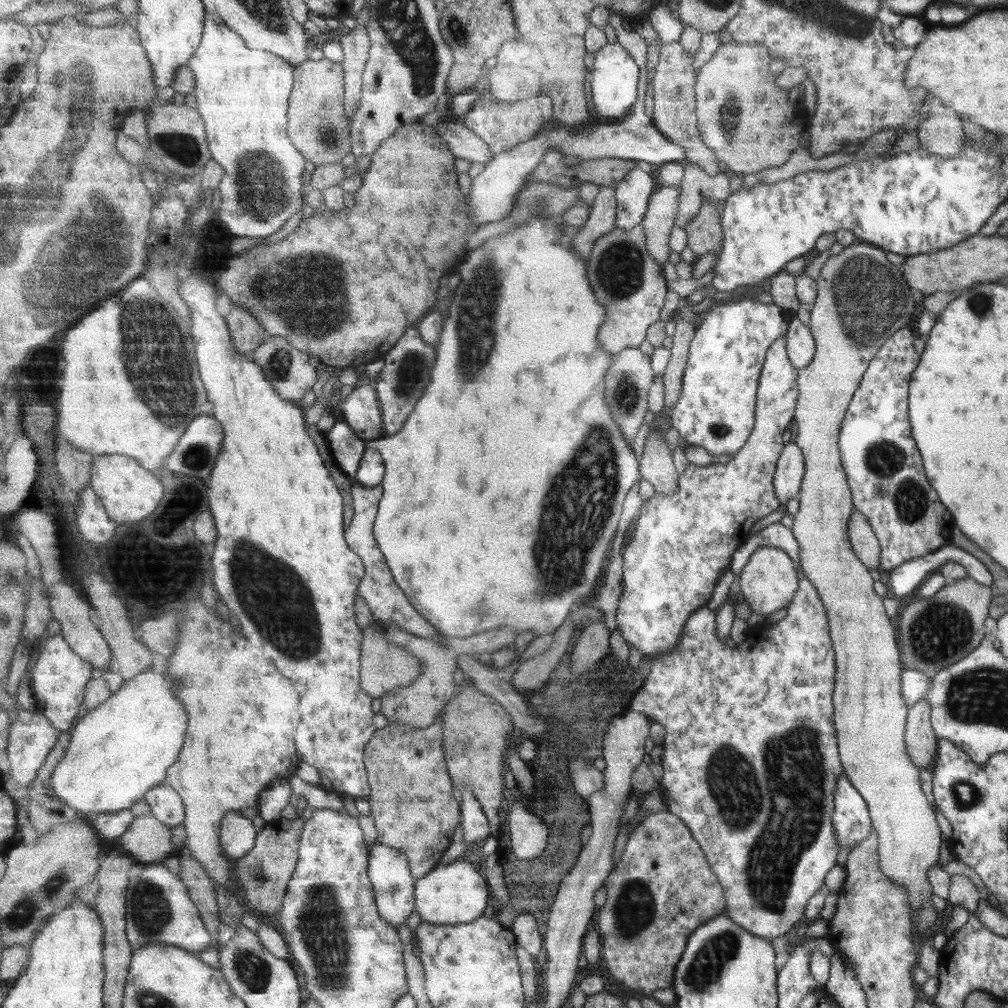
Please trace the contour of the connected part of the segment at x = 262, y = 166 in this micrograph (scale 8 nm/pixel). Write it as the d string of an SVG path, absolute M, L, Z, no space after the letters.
M210 15L206 17L202 43L188 66L196 77L196 109L205 121L212 158L225 168L218 188L221 192L221 222L237 236L255 238L275 234L304 208L305 192L309 187L306 156L294 145L288 133L288 112L296 68L274 52L251 48L230 25Z

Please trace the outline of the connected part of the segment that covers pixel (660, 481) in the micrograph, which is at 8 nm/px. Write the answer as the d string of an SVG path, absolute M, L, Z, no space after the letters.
M652 431L647 437L640 472L642 479L649 482L655 492L672 496L679 489L680 473L674 463L674 452L669 450L661 432Z

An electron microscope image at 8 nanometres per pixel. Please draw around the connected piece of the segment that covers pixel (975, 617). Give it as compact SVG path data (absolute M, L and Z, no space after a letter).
M972 578L946 582L931 598L911 602L897 613L896 645L900 652L901 668L922 672L929 680L938 671L955 664L971 652L985 635L983 620L988 616L990 588L975 582Z

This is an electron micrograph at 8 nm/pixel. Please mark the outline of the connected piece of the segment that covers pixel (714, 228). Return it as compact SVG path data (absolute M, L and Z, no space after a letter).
M702 200L698 213L691 217L691 223L685 228L688 232L688 247L697 259L710 250L716 255L720 251L722 227L720 214L715 209L716 203Z

